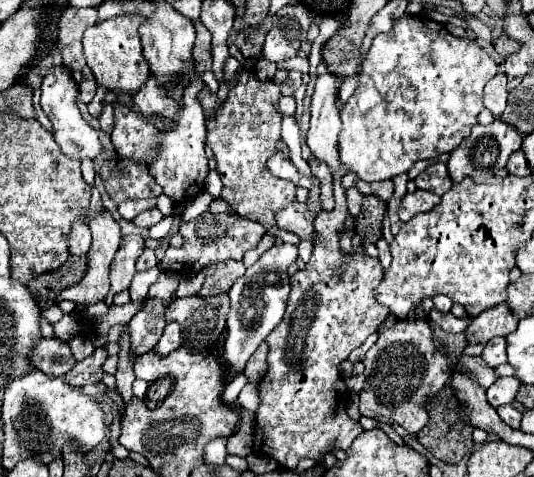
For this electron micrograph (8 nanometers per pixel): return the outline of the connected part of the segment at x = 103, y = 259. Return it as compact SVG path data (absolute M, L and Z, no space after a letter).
M102 209L98 215L94 215L94 217L90 219L90 225L88 225L88 227L90 227L90 231L92 231L92 247L90 247L90 251L88 251L88 271L86 271L86 277L84 277L80 283L76 283L76 285L64 289L64 291L58 295L58 301L68 299L68 301L74 301L74 303L78 303L78 305L84 305L84 303L86 303L86 305L92 305L92 303L102 301L102 299L106 297L106 293L110 291L108 271L110 271L110 263L114 261L116 251L120 249L120 241L122 241L120 225L114 221L114 217L112 217L106 209Z

